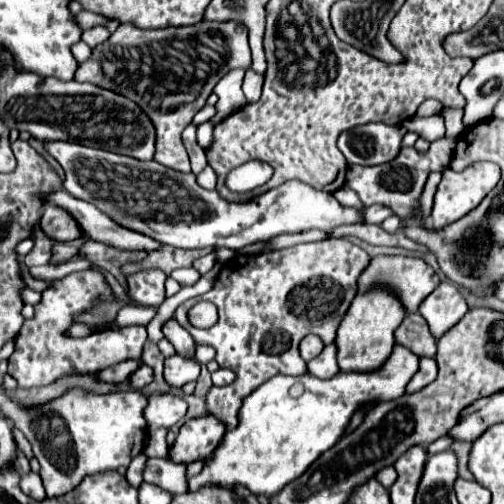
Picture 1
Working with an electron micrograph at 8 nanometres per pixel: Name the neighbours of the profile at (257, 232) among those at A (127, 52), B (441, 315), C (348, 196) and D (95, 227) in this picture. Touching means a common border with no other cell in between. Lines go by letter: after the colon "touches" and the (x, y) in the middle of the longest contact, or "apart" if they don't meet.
A: touches (171, 167)
B: apart
C: touches (343, 205)
D: touches (110, 217)

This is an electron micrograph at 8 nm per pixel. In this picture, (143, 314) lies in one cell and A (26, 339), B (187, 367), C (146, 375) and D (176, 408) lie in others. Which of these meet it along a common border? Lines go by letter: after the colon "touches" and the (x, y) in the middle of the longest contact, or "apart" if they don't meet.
A: touches (130, 325)
B: apart
C: apart
D: apart

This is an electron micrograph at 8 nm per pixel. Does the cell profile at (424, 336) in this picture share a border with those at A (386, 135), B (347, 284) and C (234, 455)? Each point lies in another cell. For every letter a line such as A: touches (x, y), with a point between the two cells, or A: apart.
A: apart
B: apart
C: touches (408, 348)

